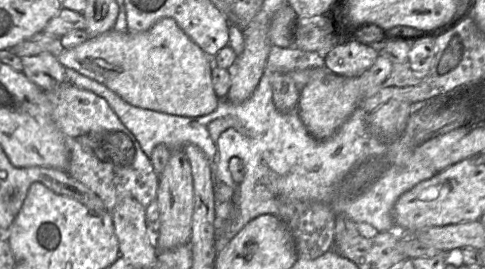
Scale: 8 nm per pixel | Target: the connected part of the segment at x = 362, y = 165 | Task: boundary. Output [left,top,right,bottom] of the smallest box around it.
[65,45,437,252]

